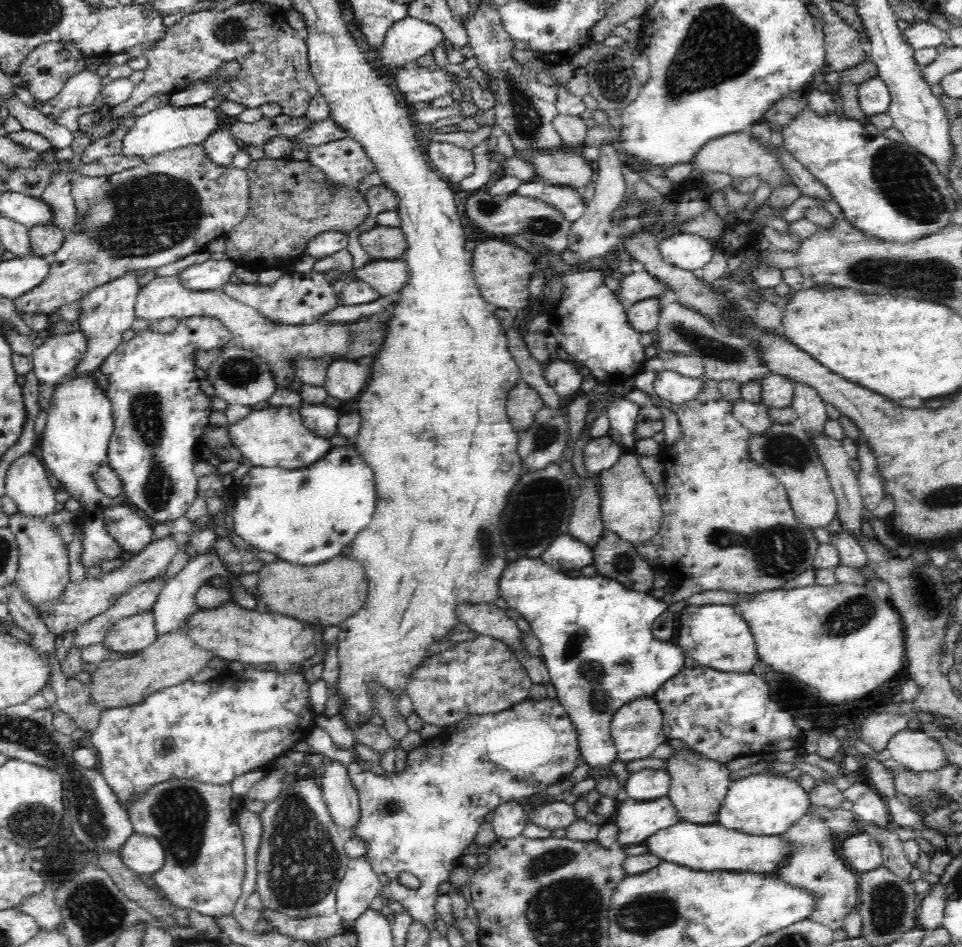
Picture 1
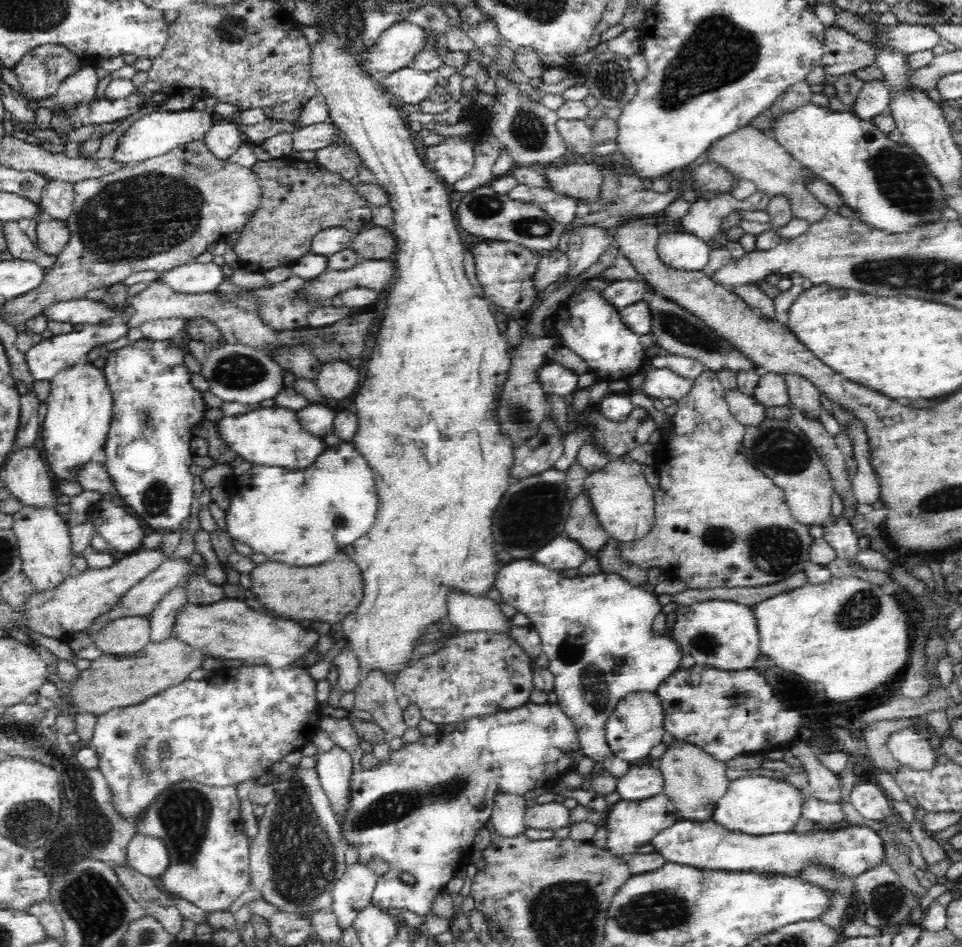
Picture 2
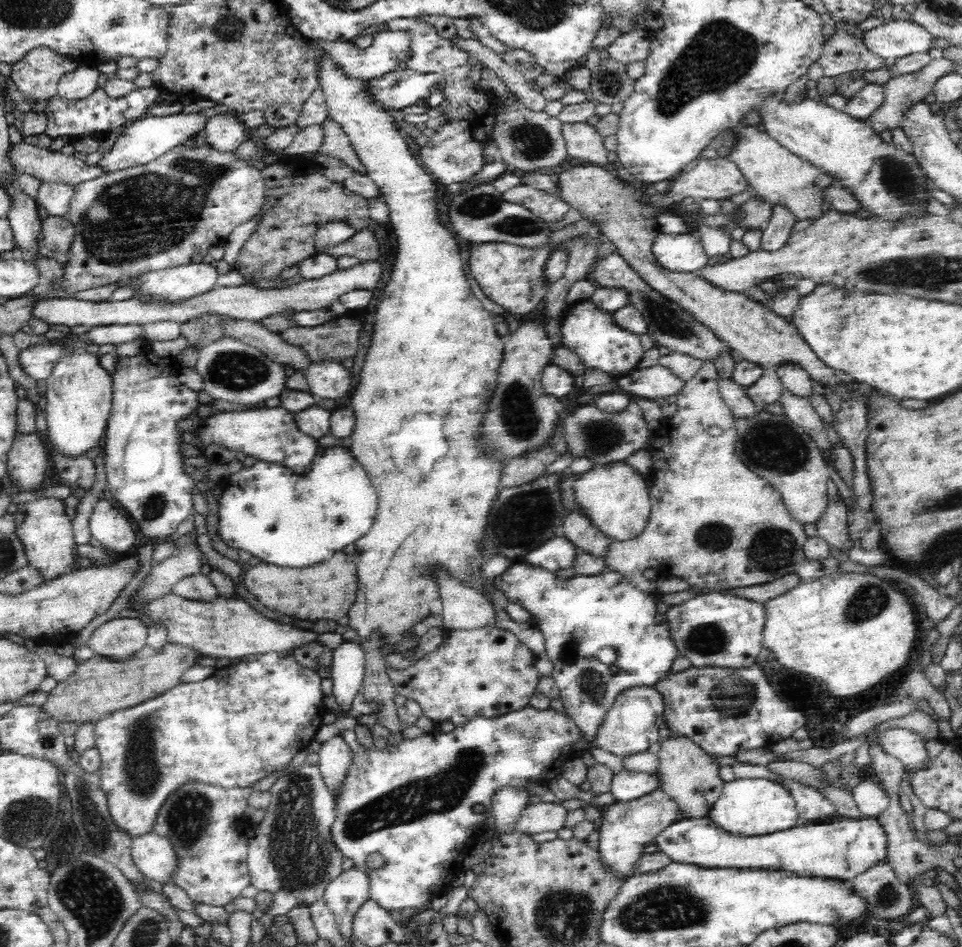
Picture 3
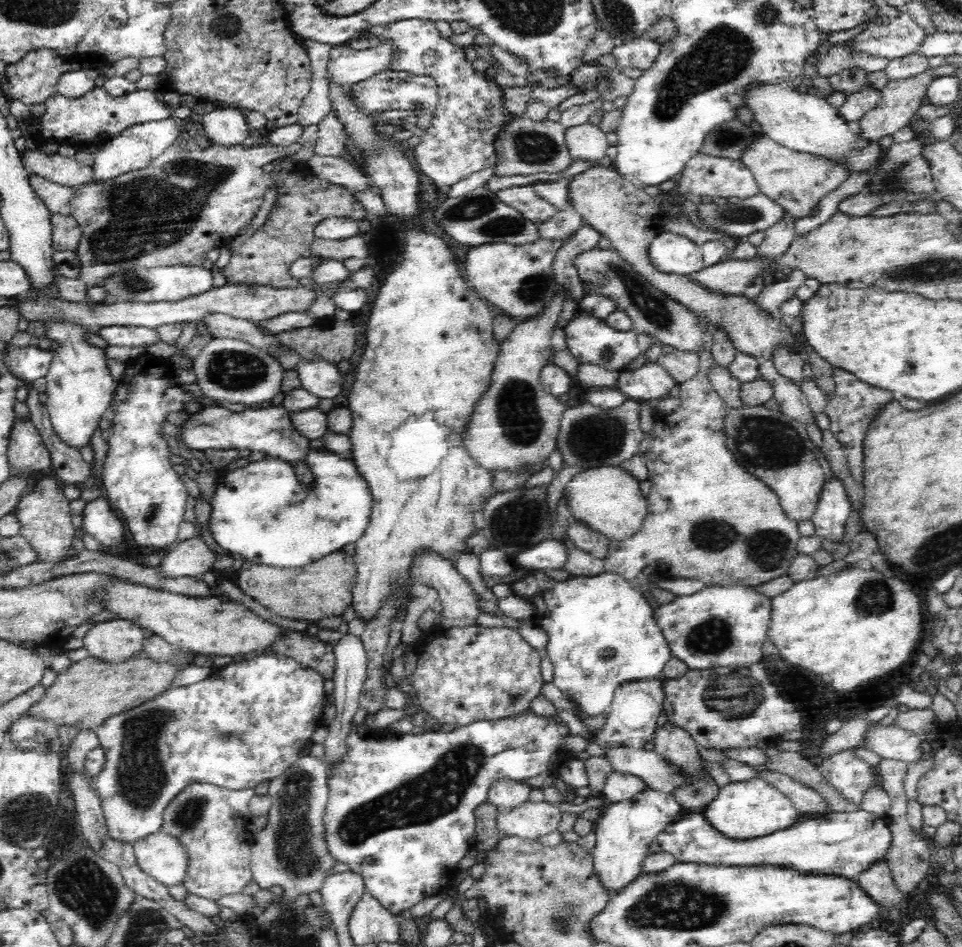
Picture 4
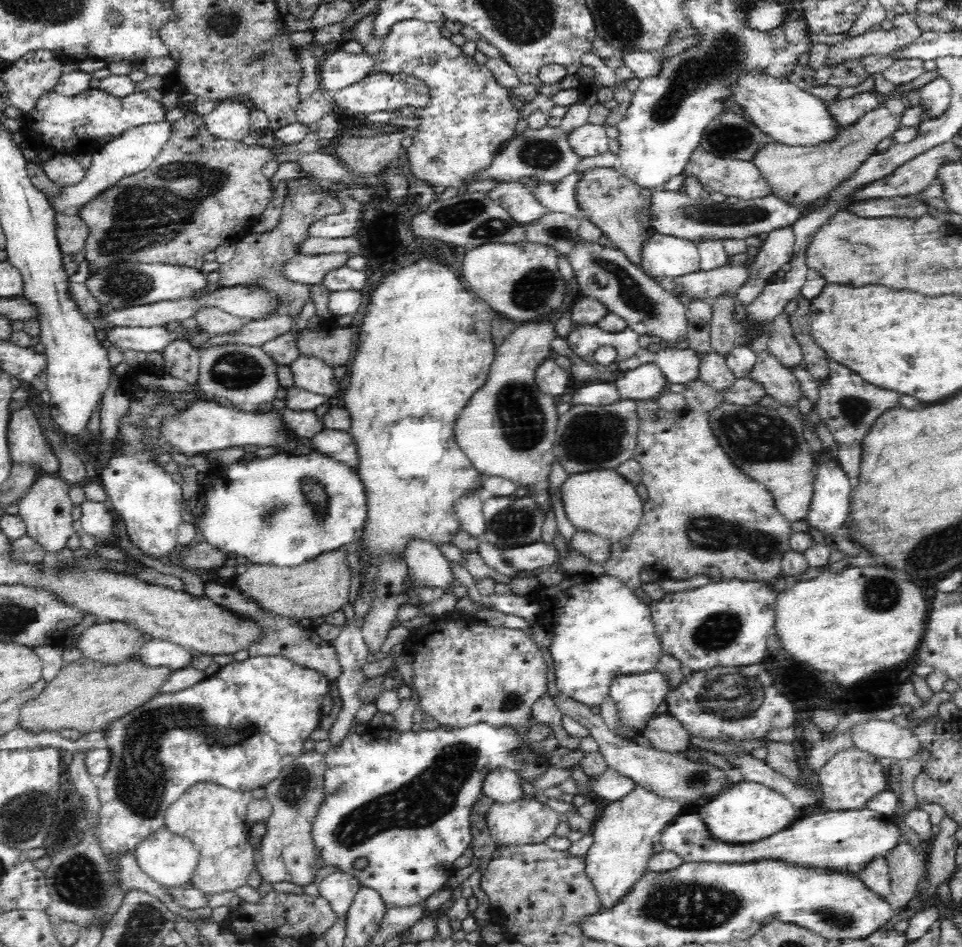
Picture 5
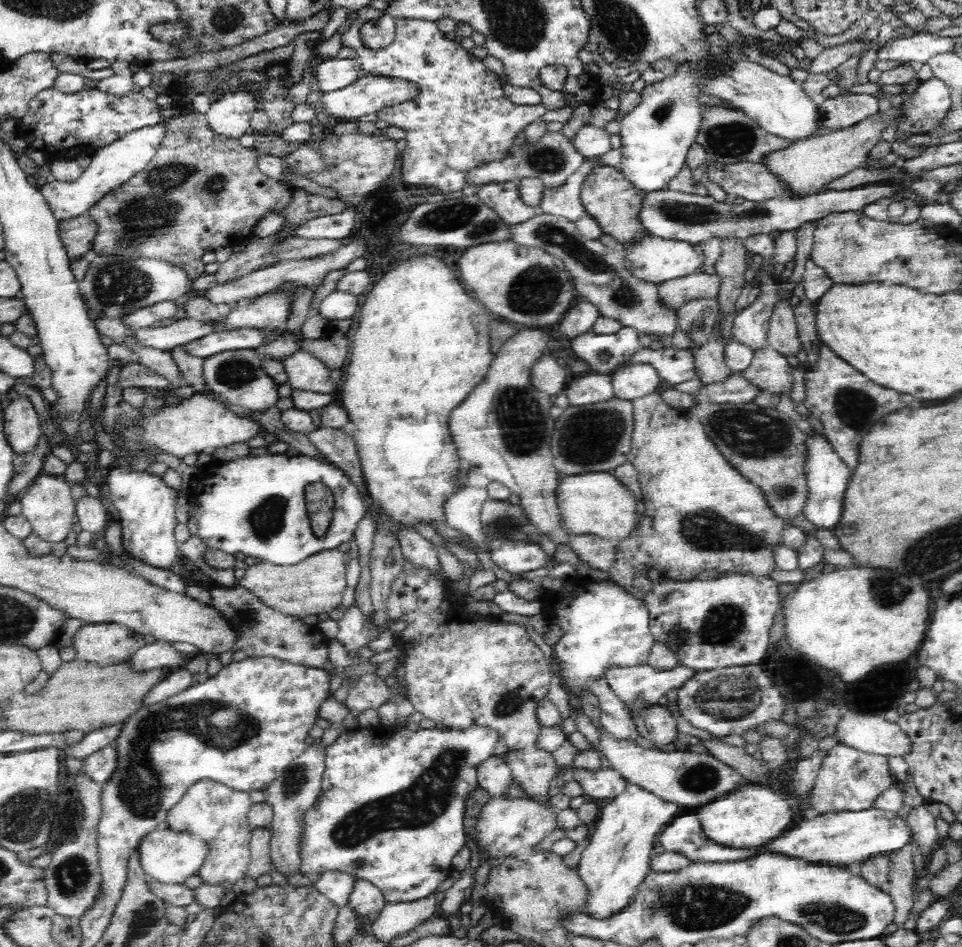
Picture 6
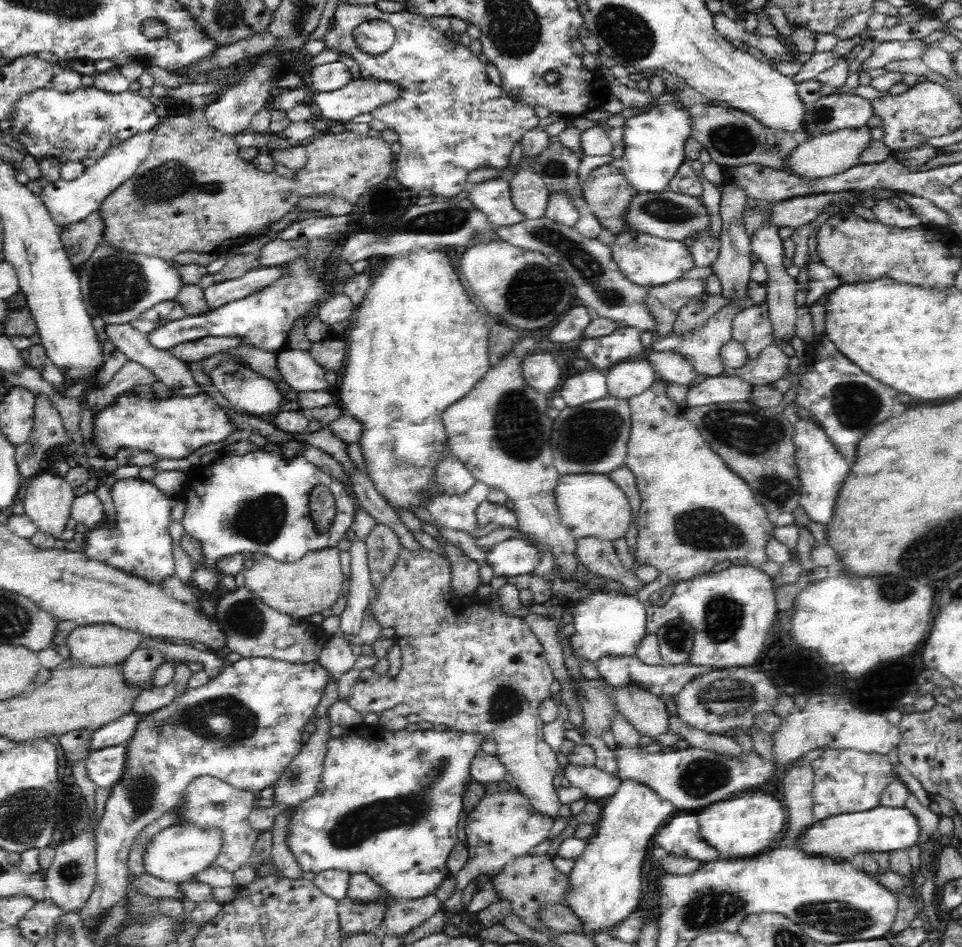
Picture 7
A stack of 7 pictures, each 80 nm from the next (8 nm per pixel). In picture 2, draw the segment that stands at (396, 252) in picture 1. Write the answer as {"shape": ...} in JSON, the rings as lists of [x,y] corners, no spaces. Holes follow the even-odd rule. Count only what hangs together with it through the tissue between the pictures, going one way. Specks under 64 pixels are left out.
{"shape":[[[374,226],[362,230],[347,247],[362,260],[384,260],[396,252],[396,240],[390,228]]]}

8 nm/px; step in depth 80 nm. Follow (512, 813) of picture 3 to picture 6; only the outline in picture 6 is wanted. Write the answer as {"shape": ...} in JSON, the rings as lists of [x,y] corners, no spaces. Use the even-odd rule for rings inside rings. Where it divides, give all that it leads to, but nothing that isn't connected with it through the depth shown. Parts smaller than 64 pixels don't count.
{"shape":[[[492,755],[476,765],[477,784],[492,797],[508,795],[508,788],[513,785],[511,769],[502,756]]]}

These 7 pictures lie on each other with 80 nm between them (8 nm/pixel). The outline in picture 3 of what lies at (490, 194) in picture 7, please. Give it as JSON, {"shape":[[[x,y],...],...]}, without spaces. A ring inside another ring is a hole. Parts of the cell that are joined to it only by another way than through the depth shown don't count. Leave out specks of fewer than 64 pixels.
{"shape":[[[520,185],[502,193],[506,202],[522,205],[536,218],[546,223],[558,222],[570,206],[563,199],[548,196],[533,186]]]}

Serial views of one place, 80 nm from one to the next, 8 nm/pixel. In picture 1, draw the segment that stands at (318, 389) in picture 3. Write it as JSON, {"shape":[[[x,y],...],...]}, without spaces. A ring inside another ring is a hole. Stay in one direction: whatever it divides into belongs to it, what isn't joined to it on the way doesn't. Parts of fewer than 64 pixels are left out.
{"shape":[[[338,359],[329,363],[324,380],[326,395],[351,400],[360,395],[369,379],[370,368],[354,361]]]}

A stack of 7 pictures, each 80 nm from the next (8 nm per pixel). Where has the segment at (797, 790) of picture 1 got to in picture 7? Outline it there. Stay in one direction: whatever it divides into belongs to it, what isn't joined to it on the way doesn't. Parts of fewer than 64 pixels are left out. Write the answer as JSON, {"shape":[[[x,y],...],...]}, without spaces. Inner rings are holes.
{"shape":[[[753,791],[736,799],[722,800],[708,806],[698,814],[700,837],[723,860],[750,859],[754,854],[767,852],[775,839],[783,832],[787,821],[782,802],[763,791]]]}

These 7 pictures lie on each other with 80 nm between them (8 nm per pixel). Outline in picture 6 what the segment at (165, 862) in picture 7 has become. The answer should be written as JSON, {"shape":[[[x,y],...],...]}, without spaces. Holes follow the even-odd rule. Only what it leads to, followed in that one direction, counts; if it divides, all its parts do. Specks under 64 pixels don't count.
{"shape":[[[167,826],[150,832],[140,844],[141,866],[145,874],[162,883],[185,884],[208,861],[211,849],[211,844],[198,835],[188,830],[174,831]]]}

